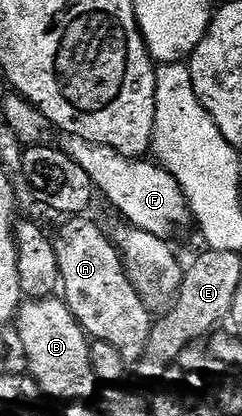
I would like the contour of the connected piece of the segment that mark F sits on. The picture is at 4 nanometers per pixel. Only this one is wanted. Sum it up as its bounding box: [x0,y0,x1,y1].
[63,135,191,237]

